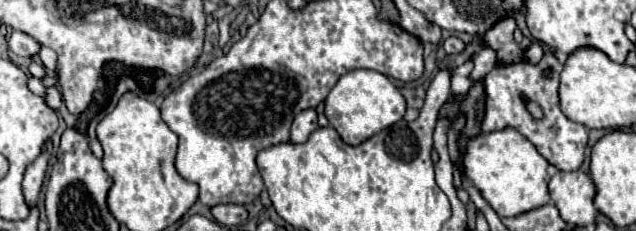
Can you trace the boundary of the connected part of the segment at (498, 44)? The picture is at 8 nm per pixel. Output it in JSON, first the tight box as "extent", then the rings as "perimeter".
{"extent":[485,17,523,65],"perimeter":[[[507,17],[507,19],[499,21],[493,29],[489,29],[485,33],[487,45],[497,53],[497,63],[499,65],[509,65],[509,63],[523,61],[523,51],[513,41],[513,31],[515,29],[517,29],[515,19],[513,17]]]}

